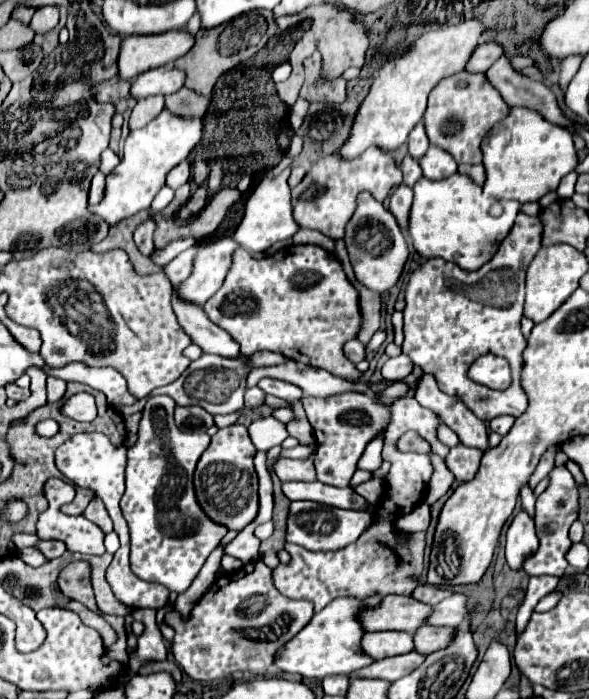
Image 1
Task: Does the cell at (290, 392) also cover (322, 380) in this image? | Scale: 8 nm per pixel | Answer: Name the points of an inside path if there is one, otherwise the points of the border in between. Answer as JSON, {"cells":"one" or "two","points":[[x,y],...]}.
{"cells":"two","points":[[257,385],[261,378],[266,377],[284,380],[301,388],[304,396]]}

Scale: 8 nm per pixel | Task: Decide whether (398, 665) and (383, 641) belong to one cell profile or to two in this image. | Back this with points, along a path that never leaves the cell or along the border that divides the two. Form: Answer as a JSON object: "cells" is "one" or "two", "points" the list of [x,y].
{"cells":"two","points":[[374,661],[390,658],[393,656],[400,656],[414,651]]}

